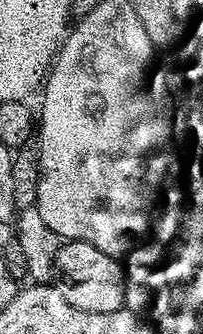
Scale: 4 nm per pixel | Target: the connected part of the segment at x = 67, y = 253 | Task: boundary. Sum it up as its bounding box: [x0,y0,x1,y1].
[54,240,125,313]

